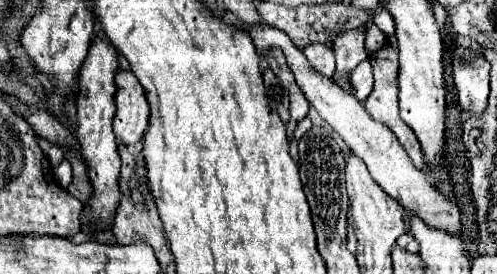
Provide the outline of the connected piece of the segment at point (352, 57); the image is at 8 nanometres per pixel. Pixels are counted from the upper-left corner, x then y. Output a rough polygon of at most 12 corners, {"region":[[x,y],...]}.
{"region":[[367,26],[345,32],[333,42],[339,82],[367,58],[363,40]]}

